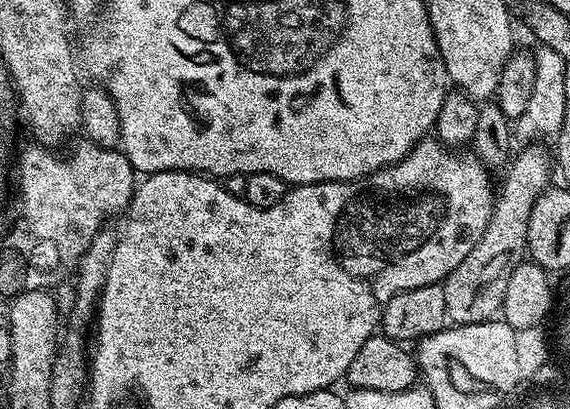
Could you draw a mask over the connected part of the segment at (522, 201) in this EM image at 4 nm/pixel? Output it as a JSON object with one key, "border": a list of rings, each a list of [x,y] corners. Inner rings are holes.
{"border":[[[536,142],[527,143],[524,147],[526,149],[509,161],[505,169],[506,177],[502,180],[502,188],[500,184],[497,189],[494,209],[480,242],[472,246],[468,258],[464,258],[464,262],[460,262],[456,270],[449,272],[441,283],[446,315],[454,324],[479,324],[499,315],[504,290],[508,290],[508,278],[512,270],[516,270],[516,266],[523,263],[528,252],[526,239],[532,206],[536,198],[540,198],[540,194],[552,184],[551,153],[549,156],[539,146],[541,145]]]}

